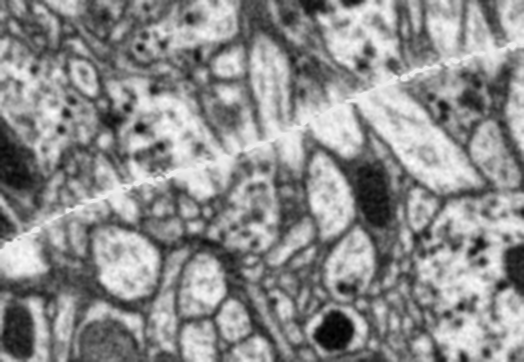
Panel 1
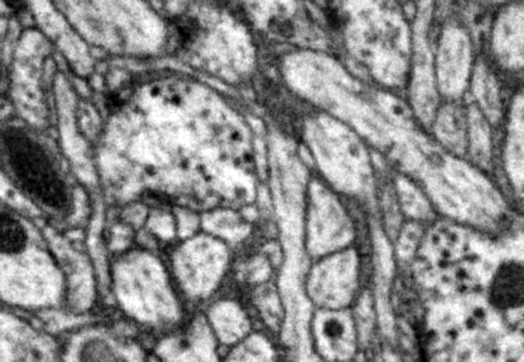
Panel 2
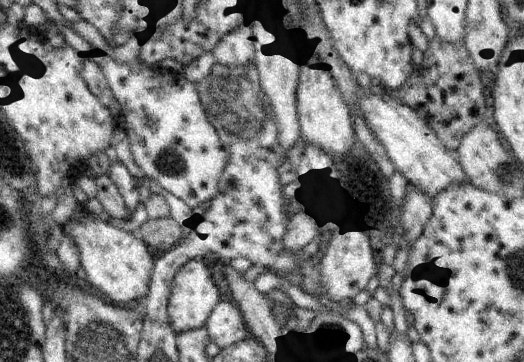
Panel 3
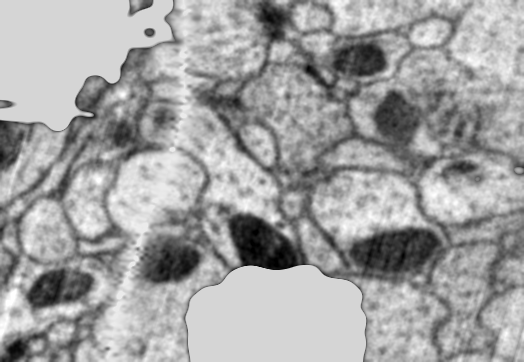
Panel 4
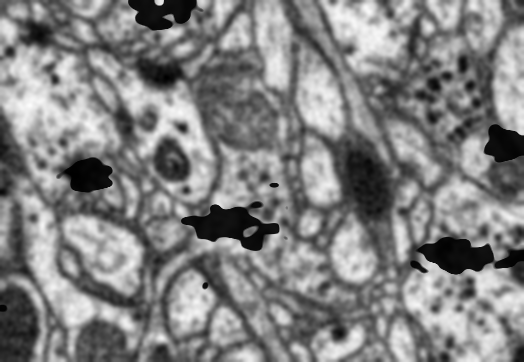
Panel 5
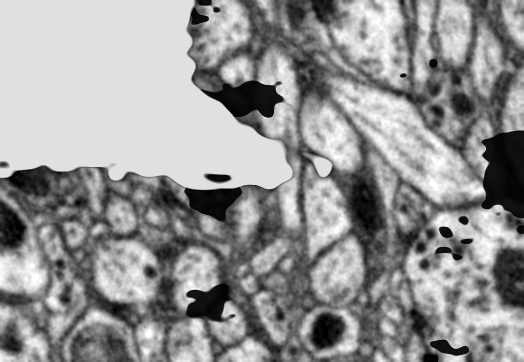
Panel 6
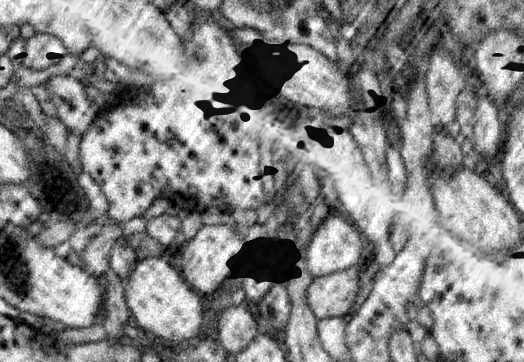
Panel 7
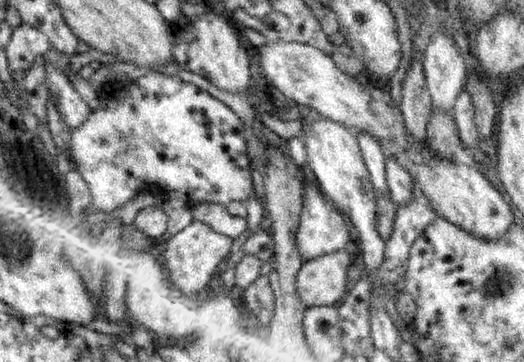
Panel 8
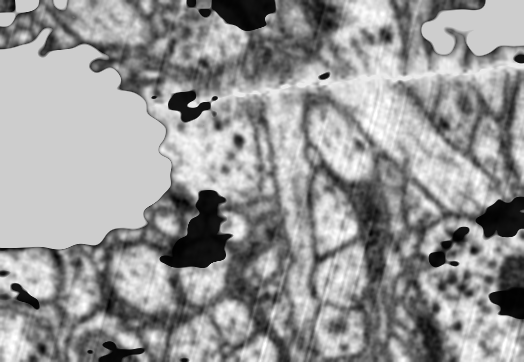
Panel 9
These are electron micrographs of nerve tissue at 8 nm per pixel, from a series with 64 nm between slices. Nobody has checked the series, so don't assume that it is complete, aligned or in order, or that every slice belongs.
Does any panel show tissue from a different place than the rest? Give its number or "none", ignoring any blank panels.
4

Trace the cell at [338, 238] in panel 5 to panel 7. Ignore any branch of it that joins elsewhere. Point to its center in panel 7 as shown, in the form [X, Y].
[331, 296]

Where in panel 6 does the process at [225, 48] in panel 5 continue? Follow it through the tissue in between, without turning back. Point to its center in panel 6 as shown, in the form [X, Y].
[238, 71]

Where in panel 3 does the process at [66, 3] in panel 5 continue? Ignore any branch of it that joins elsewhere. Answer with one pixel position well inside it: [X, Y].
[100, 3]

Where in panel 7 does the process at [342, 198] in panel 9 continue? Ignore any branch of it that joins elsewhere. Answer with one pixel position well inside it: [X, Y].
[336, 246]

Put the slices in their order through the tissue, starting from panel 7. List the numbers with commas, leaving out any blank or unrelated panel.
7, 8, 2, 9, 6, 1, 3, 5

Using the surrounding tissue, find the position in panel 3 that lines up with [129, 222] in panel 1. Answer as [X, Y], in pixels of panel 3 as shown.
[122, 225]

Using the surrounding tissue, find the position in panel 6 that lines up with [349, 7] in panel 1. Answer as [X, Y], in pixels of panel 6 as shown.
[356, 4]

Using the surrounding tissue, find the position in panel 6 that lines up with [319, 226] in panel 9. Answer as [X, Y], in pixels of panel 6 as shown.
[313, 227]

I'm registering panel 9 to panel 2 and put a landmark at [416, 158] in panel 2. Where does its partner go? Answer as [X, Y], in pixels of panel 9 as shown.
[422, 157]

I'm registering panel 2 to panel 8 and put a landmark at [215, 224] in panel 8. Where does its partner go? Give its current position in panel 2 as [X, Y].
[223, 229]

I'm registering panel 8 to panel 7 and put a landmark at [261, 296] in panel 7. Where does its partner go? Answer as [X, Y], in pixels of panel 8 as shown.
[248, 289]

